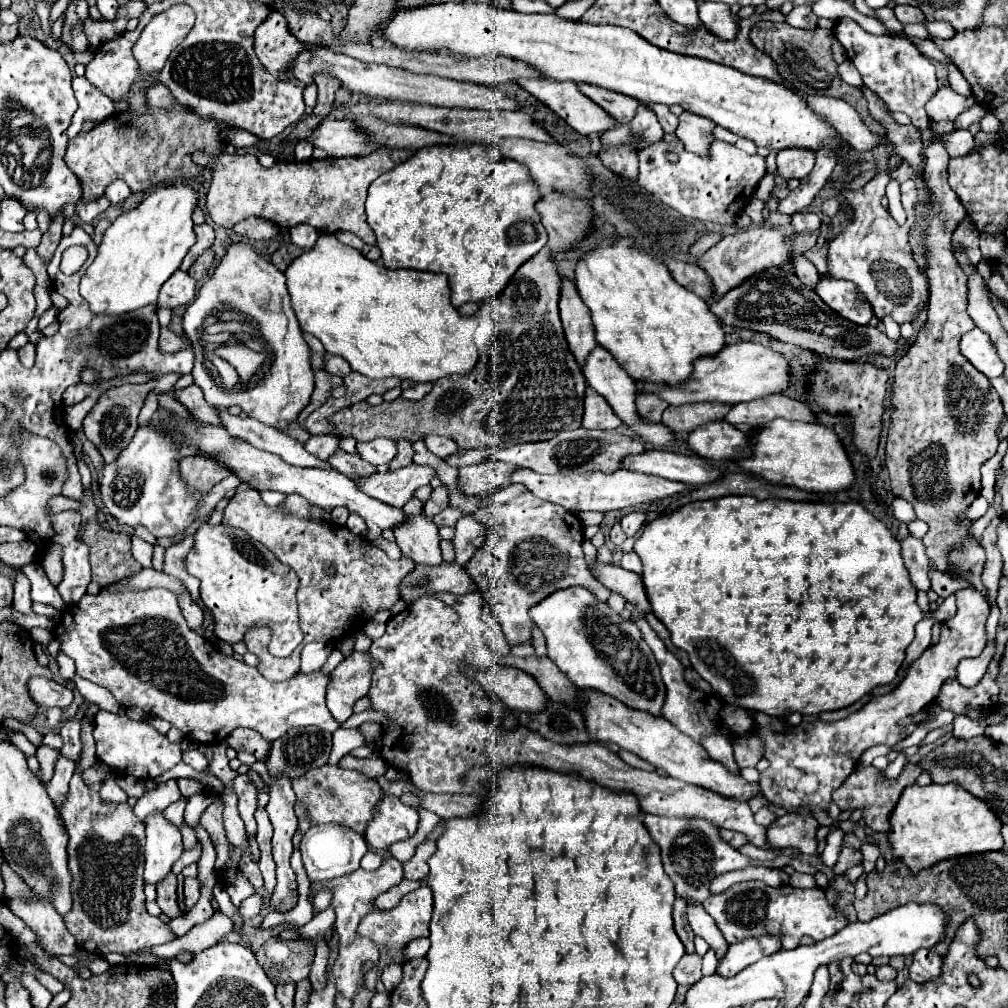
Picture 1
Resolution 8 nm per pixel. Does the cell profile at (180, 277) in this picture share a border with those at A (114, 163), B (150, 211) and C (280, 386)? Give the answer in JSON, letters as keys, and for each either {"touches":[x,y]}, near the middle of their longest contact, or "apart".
{"A":"apart","B":{"touches":[163,283]},"C":{"touches":[194,298]}}

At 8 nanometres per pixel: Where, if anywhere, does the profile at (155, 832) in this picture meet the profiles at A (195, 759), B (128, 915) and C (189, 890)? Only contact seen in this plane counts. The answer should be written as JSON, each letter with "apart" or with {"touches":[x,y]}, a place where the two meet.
{"A":"apart","B":{"touches":[143,851]},"C":"apart"}

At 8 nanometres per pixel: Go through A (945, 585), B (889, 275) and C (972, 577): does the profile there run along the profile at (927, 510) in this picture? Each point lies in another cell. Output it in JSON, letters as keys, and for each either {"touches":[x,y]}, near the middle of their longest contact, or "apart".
{"A":{"touches":[936,567]},"B":{"touches":[929,289]},"C":{"touches":[951,549]}}

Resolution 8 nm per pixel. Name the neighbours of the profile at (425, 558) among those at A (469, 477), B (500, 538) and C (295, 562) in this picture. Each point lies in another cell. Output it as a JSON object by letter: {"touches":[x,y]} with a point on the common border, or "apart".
{"A":"apart","B":"apart","C":{"touches":[410,559]}}

